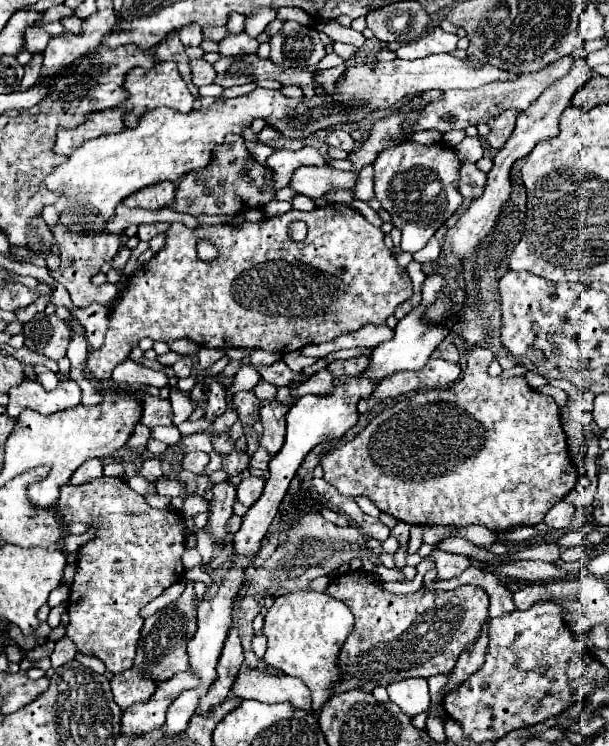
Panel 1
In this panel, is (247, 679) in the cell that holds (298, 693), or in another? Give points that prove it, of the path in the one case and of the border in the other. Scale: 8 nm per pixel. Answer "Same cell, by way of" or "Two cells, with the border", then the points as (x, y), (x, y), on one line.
Same cell, by way of (273, 685)

